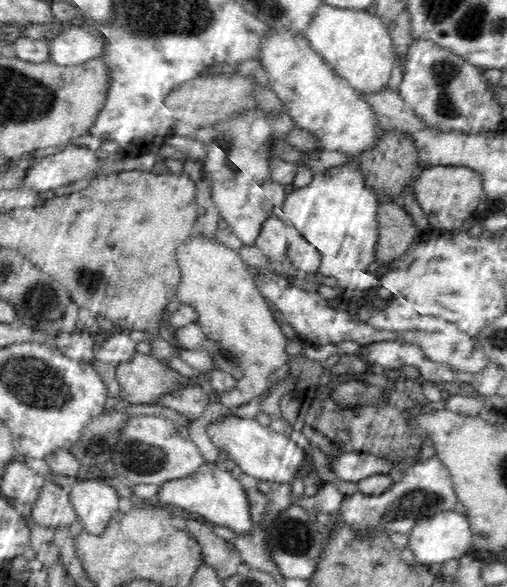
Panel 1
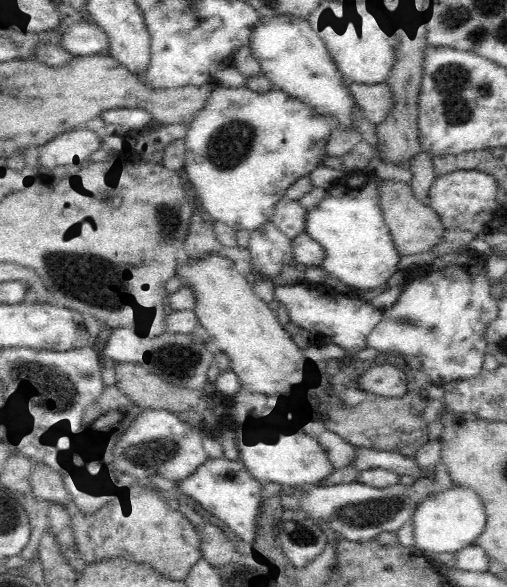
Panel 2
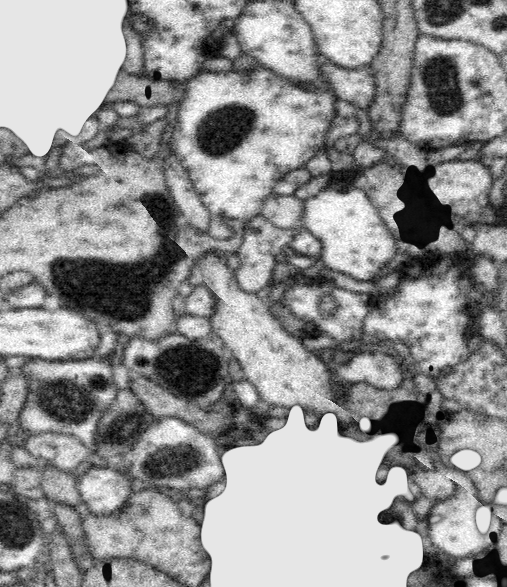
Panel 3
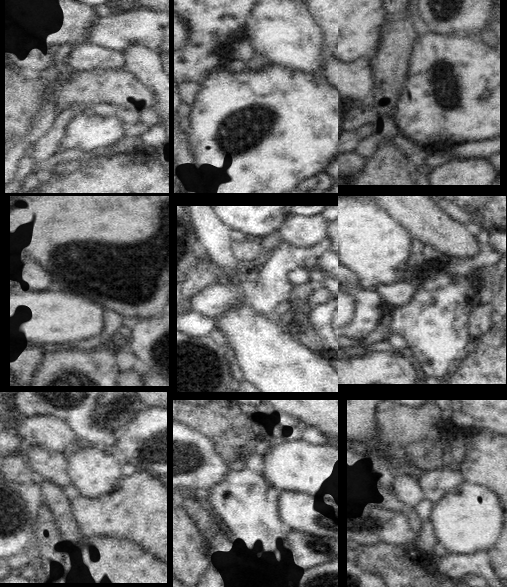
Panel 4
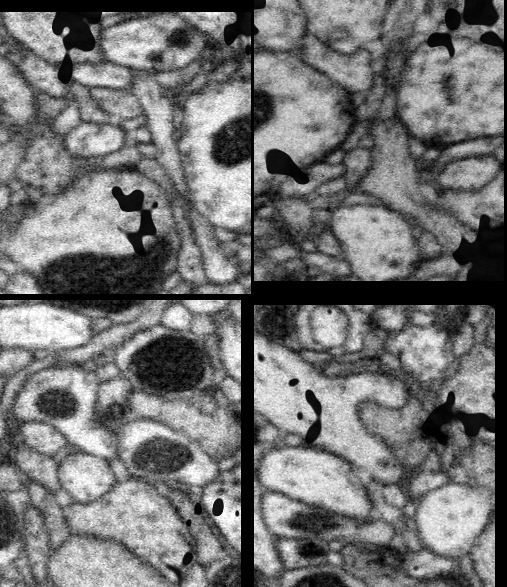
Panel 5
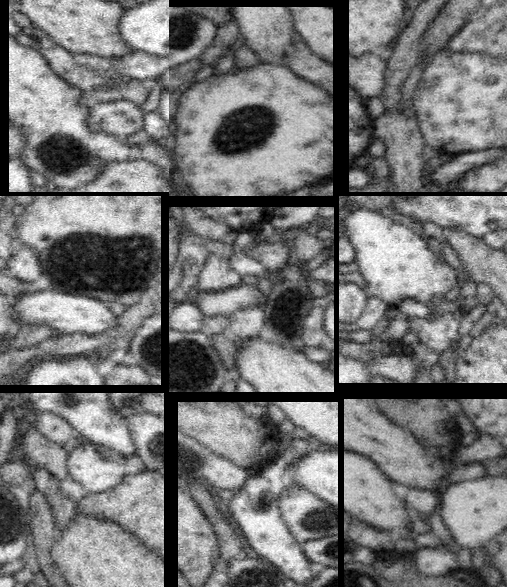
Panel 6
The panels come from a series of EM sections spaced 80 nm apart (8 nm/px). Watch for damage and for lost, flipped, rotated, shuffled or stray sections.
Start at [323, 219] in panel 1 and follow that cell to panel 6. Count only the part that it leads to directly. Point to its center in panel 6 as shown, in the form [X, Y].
[397, 264]

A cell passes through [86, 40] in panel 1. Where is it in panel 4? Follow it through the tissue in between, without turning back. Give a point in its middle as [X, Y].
[163, 32]

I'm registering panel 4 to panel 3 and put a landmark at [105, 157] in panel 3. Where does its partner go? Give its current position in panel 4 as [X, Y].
[120, 163]

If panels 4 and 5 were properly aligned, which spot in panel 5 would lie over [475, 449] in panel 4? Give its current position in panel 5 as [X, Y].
[454, 452]

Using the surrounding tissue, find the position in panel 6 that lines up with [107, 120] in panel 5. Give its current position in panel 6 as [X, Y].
[118, 105]

